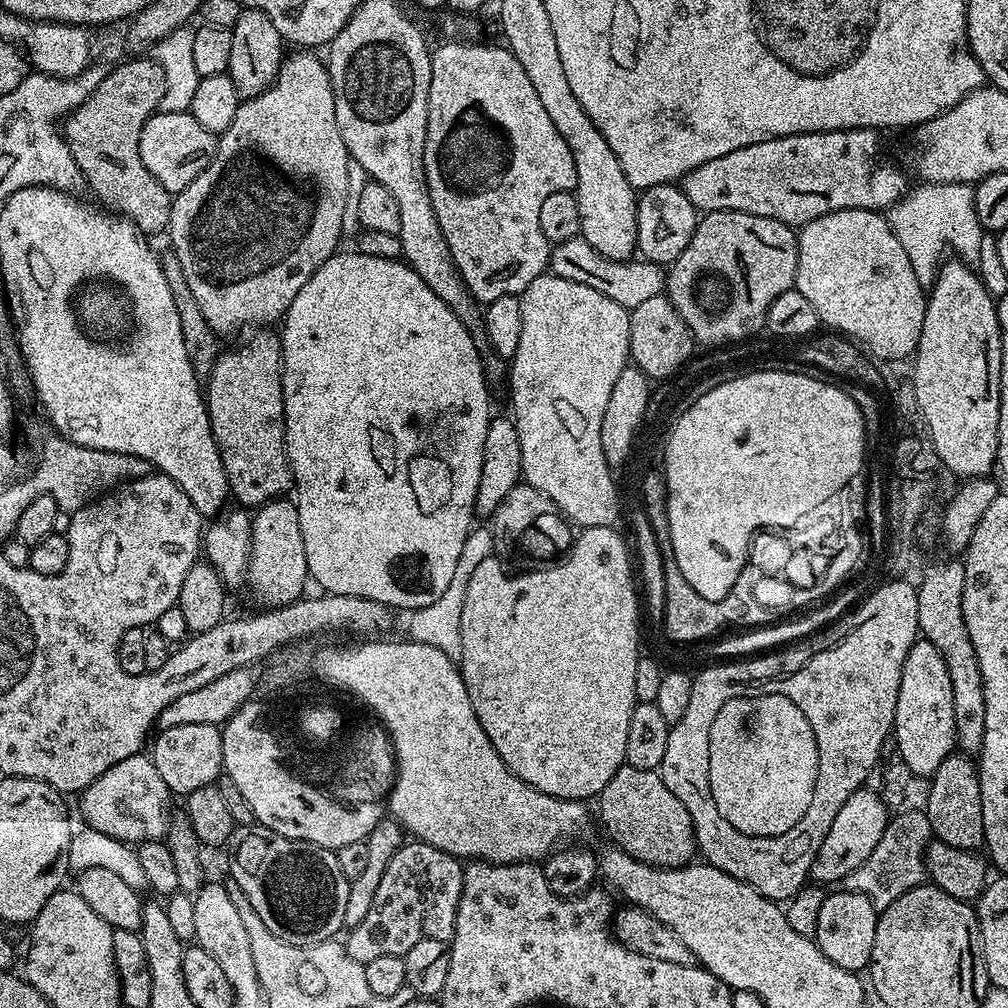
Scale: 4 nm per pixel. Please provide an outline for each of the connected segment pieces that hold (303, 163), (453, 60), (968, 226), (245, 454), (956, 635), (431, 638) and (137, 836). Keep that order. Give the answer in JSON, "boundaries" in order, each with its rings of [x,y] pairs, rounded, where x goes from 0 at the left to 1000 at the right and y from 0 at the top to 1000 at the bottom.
{"boundaries":[[[[294,50],[283,55],[282,63],[278,65],[278,71],[274,74],[274,80],[270,86],[260,93],[243,98],[238,108],[232,113],[232,121],[220,132],[217,132],[214,152],[212,157],[185,185],[185,188],[174,191],[171,194],[171,207],[165,227],[165,234],[171,237],[170,249],[175,251],[177,260],[181,260],[181,272],[185,272],[185,281],[188,283],[188,292],[192,292],[192,300],[196,300],[196,308],[200,308],[200,315],[214,330],[215,334],[223,335],[229,329],[238,329],[241,325],[253,326],[255,323],[270,323],[270,320],[281,318],[288,300],[292,300],[296,288],[304,284],[304,280],[328,254],[333,253],[337,242],[337,229],[341,226],[341,209],[346,209],[345,196],[345,161],[346,153],[343,149],[343,141],[339,141],[339,129],[335,129],[335,117],[331,113],[331,89],[329,78],[325,72],[324,63],[313,57],[310,50]]],[[[476,42],[448,43],[452,44],[440,44],[437,49],[432,49],[429,52],[421,168],[427,188],[427,200],[431,200],[431,212],[435,216],[435,224],[438,224],[438,232],[442,236],[442,244],[446,244],[446,252],[450,256],[452,266],[458,272],[460,282],[466,288],[468,295],[477,303],[483,304],[486,300],[490,300],[490,296],[515,294],[522,288],[522,284],[526,284],[526,280],[530,280],[530,276],[541,273],[545,269],[546,243],[542,232],[538,232],[538,224],[534,220],[538,199],[546,196],[546,192],[568,189],[571,185],[571,166],[565,145],[562,145],[558,133],[554,133],[554,129],[550,129],[550,121],[546,121],[542,108],[538,106],[538,101],[534,97],[526,77],[522,77],[522,69],[518,69],[514,58],[510,58],[510,54],[495,43],[493,43],[494,45],[472,44]]],[[[925,183],[917,185],[914,190],[902,189],[893,201],[880,207],[881,223],[887,228],[891,240],[895,240],[895,248],[899,248],[903,264],[907,264],[907,276],[911,276],[918,288],[924,287],[929,279],[939,246],[945,246],[949,250],[945,251],[961,264],[967,263],[972,255],[978,231],[966,208],[967,191],[963,183]]],[[[258,327],[243,339],[242,345],[230,345],[219,348],[214,355],[214,362],[210,364],[209,371],[206,372],[204,378],[204,400],[206,402],[206,414],[210,420],[210,430],[214,436],[214,441],[218,447],[220,454],[220,462],[224,466],[224,474],[226,475],[226,487],[235,496],[235,501],[241,502],[246,506],[253,506],[259,500],[263,500],[266,496],[277,496],[285,493],[291,487],[292,477],[290,475],[290,463],[286,461],[286,448],[282,445],[282,388],[280,387],[280,358],[278,355],[278,334],[270,327]]],[[[951,555],[933,556],[916,564],[919,577],[915,577],[915,585],[911,590],[912,630],[927,641],[931,641],[931,649],[935,649],[935,657],[938,657],[938,666],[942,669],[942,685],[946,688],[946,724],[948,725],[948,742],[957,750],[971,751],[974,736],[978,728],[978,685],[974,677],[974,665],[970,661],[970,649],[966,649],[966,637],[962,637],[962,625],[958,625],[958,613],[954,613],[954,581],[956,580],[956,561]]],[[[469,523],[464,529],[462,538],[458,538],[458,550],[454,554],[454,562],[450,564],[450,573],[446,573],[446,581],[427,601],[410,603],[404,608],[405,627],[410,636],[423,641],[431,641],[431,645],[438,645],[438,649],[447,655],[455,656],[458,649],[458,600],[462,597],[462,581],[466,581],[466,569],[483,552],[489,551],[487,523]]],[[[144,747],[131,749],[115,757],[83,783],[79,793],[84,818],[98,826],[109,827],[115,833],[130,837],[158,833],[166,828],[169,819],[167,798],[171,794],[171,787],[150,751]]]]}

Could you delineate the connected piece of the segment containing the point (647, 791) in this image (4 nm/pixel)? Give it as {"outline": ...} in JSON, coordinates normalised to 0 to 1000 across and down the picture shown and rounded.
{"outline":[[[619,757],[595,785],[593,797],[595,813],[606,836],[622,849],[628,849],[646,861],[677,861],[688,856],[691,840],[687,813],[681,800],[669,792],[665,780],[657,776],[654,765],[633,764]]]}

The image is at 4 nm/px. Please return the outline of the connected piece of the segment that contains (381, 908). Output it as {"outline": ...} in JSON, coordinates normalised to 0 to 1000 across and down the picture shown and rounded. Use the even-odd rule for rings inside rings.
{"outline":[[[402,835],[387,851],[363,911],[344,926],[347,950],[362,956],[382,946],[400,948],[420,933],[447,934],[458,887],[460,861],[451,849],[426,837]]]}

